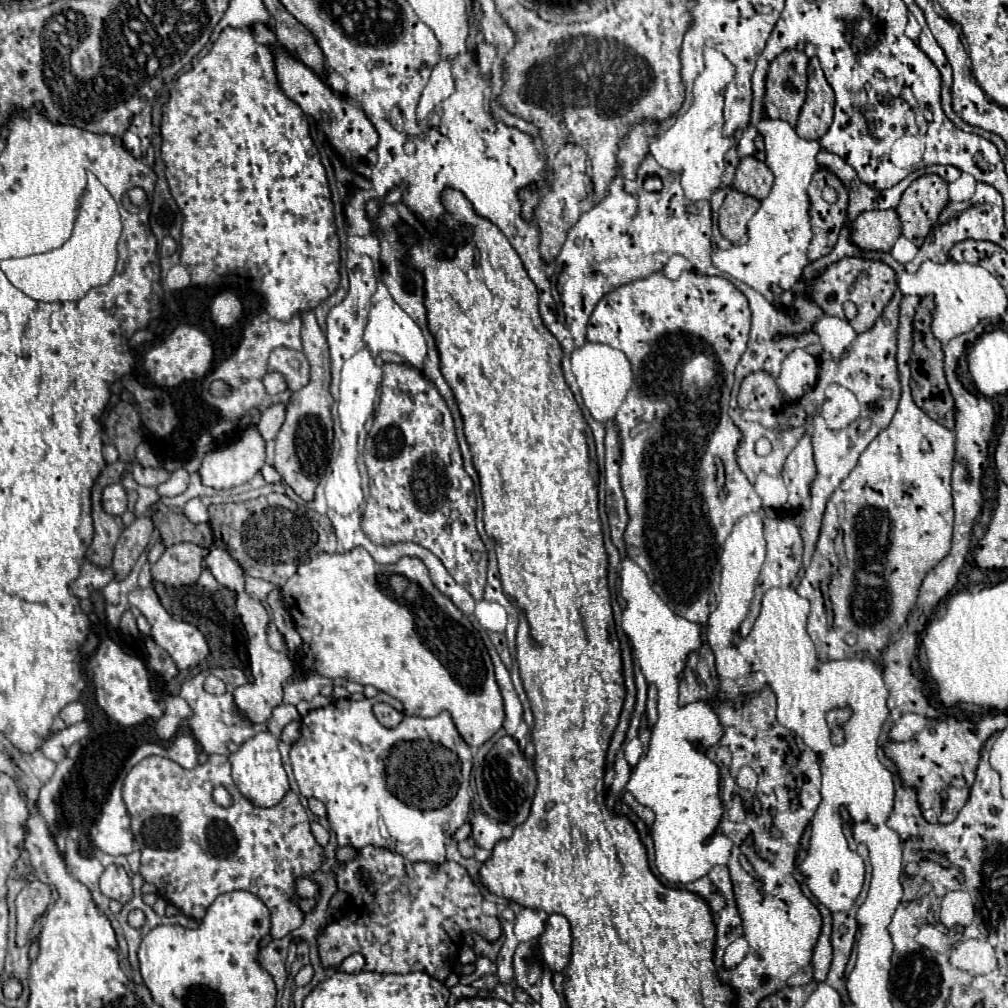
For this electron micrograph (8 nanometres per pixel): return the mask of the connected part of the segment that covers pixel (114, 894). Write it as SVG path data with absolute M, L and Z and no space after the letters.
M107 866L101 880L99 880L101 892L107 898L113 898L121 904L127 904L133 898L133 888L131 888L131 878L121 866Z

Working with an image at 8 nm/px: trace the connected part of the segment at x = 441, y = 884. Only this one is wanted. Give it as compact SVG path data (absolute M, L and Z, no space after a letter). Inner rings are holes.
M367 846L367 848L361 848L351 862L333 866L331 872L337 878L339 890L345 890L349 894L351 906L349 906L349 912L345 912L345 916L329 922L325 930L317 936L319 960L321 960L321 966L327 970L337 970L347 956L359 952L365 956L365 962L367 962L365 970L395 972L395 974L427 972L431 978L445 982L445 978L451 974L455 962L458 961L463 933L476 932L487 942L495 942L503 932L499 918L483 914L481 910L483 894L479 886L473 882L473 878L467 874L467 870L457 862L445 860L439 866L433 866L427 862L409 862L387 848ZM359 866L365 866L371 872L373 876L371 888L365 888L361 882L357 882Z

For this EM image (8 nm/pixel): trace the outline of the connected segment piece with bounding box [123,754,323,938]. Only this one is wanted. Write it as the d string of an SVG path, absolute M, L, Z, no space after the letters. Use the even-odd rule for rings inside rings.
M211 754L205 764L199 764L193 770L185 770L173 760L161 756L149 756L127 774L123 784L123 802L131 816L135 842L141 846L141 876L185 916L201 920L217 896L233 890L249 890L269 908L273 938L283 938L301 926L303 912L295 904L295 878L319 870L323 864L323 848L315 842L309 828L309 816L295 792L287 792L273 808L257 808L235 788L227 756ZM215 786L223 786L231 794L233 804L229 808L213 802L211 792Z

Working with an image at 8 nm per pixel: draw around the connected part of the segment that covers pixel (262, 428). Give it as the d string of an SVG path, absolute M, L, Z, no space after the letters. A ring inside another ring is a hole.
M273 404L273 406L269 406L269 408L263 412L261 420L257 422L257 430L259 430L259 434L265 438L265 442L275 440L279 428L281 428L281 424L283 424L283 420L285 420L285 406L283 406L283 404Z

